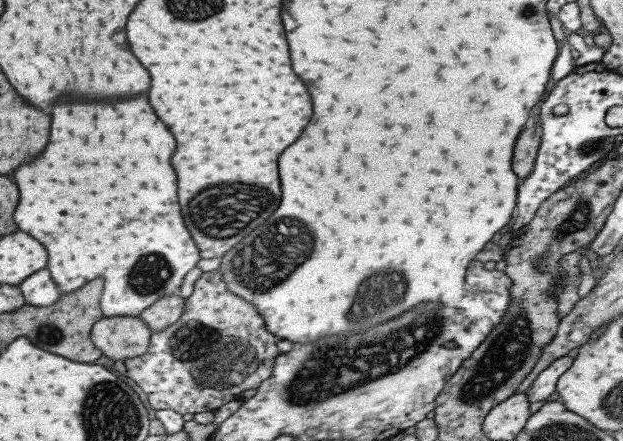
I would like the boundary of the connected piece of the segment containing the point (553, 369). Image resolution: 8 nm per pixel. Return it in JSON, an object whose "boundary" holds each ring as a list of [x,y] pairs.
{"boundary":[[[565,355],[559,357],[549,363],[539,374],[533,379],[533,382],[526,388],[523,394],[529,402],[537,402],[538,400],[549,400],[555,395],[555,387],[557,379],[571,366],[572,358]]]}

